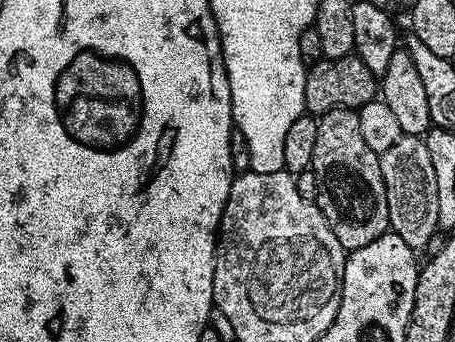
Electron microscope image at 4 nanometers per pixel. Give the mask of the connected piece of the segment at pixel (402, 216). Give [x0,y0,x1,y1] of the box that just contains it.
[380,135,438,251]

